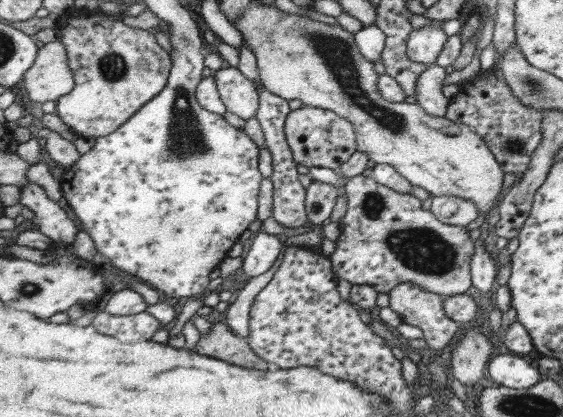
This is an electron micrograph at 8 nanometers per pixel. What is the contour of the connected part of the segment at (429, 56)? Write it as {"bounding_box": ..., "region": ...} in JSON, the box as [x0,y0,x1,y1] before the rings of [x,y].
{"bounding_box":[407,26,446,66],"region":[[[426,26],[414,30],[407,43],[409,58],[414,60],[414,63],[431,66],[435,63],[446,38],[441,28]]]}

